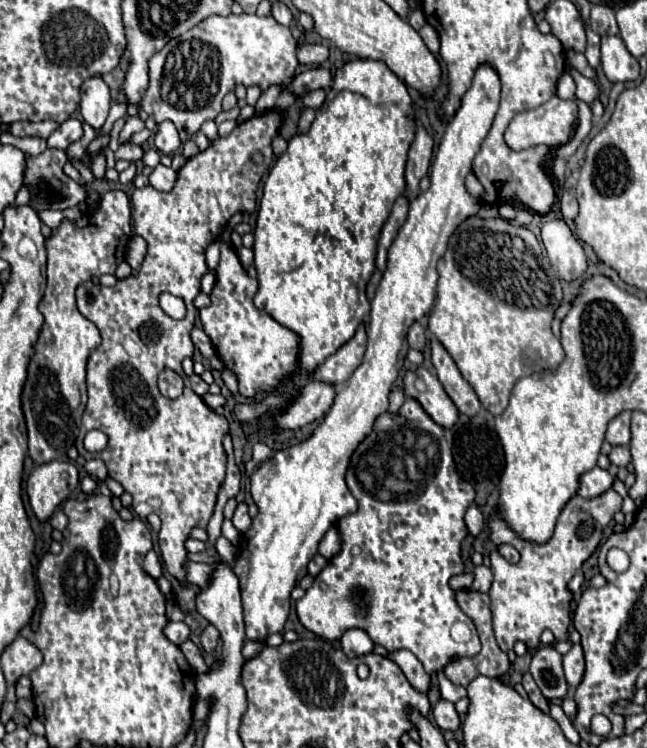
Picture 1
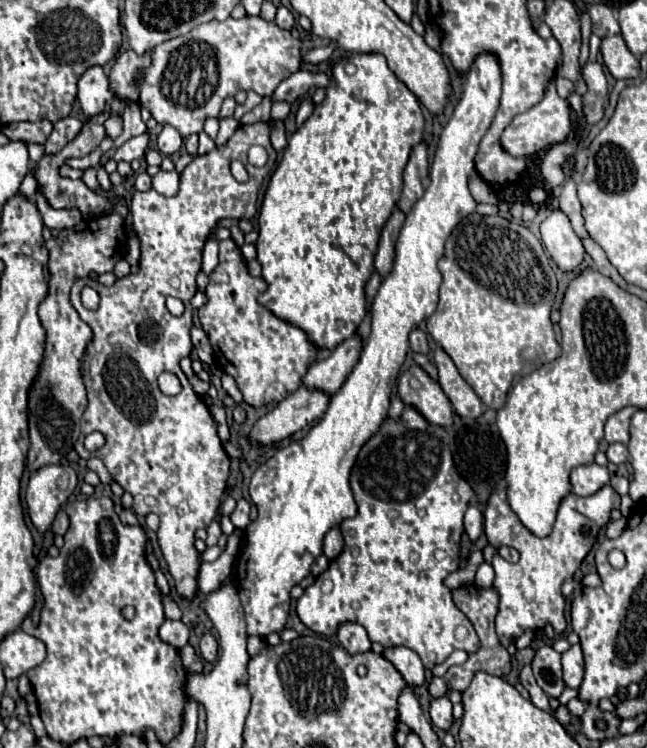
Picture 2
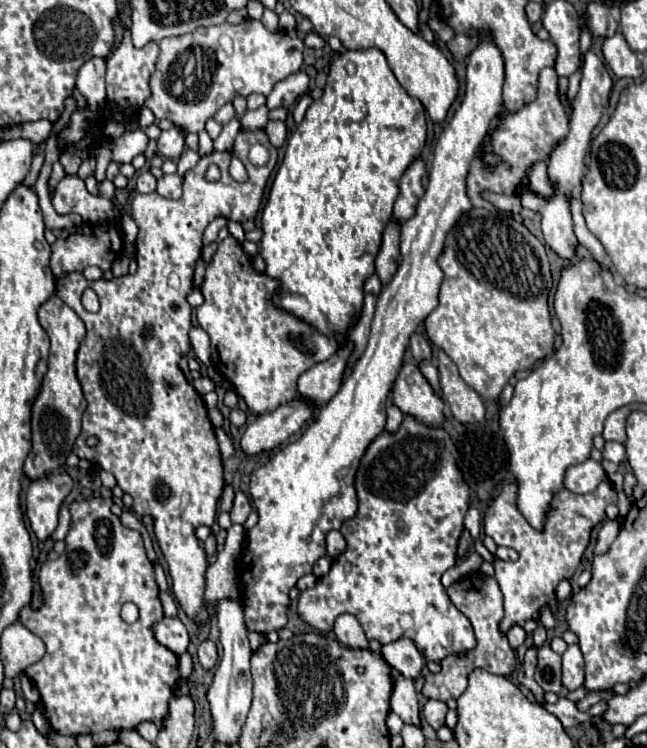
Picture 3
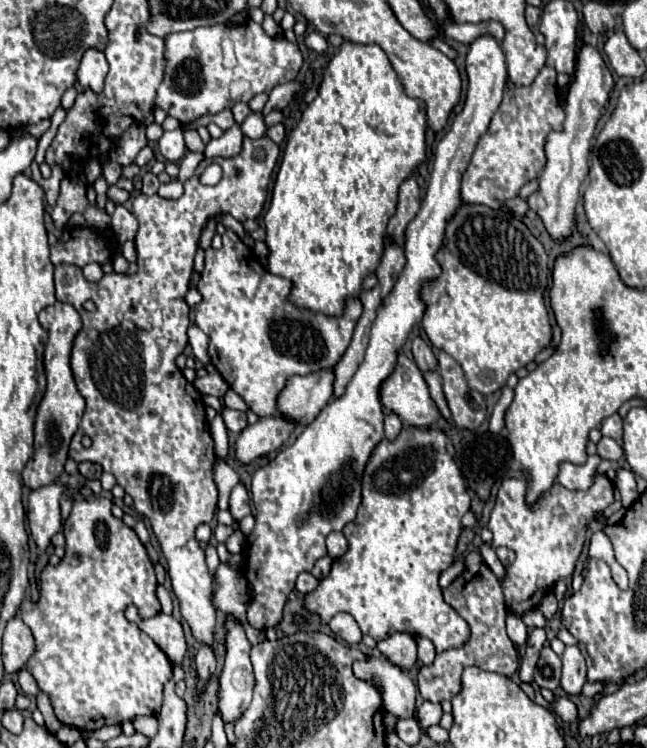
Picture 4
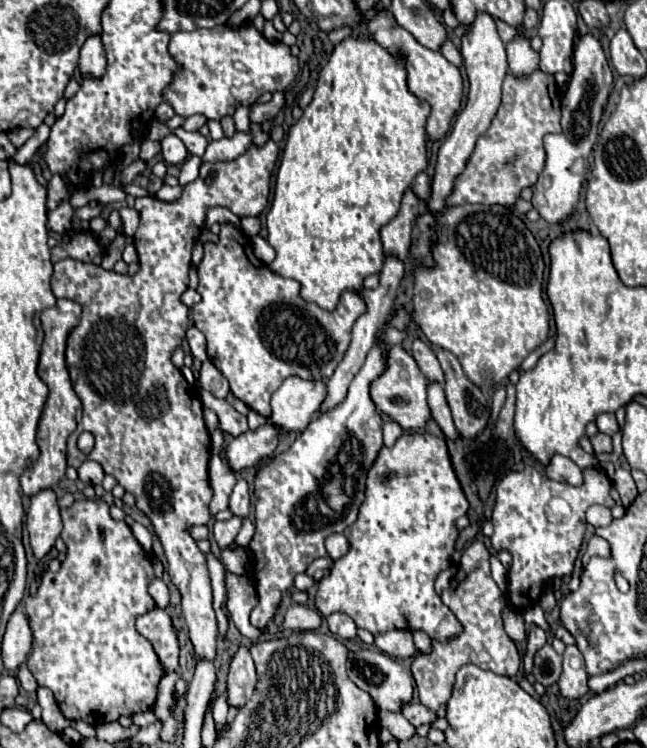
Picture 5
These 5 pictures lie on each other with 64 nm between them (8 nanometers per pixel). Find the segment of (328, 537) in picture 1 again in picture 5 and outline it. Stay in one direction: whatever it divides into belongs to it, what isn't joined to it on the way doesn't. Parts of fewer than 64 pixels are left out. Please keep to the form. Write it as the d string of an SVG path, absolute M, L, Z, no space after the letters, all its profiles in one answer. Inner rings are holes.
M332 534L326 540L326 550L328 550L328 556L332 560L338 560L340 556L344 556L350 550L350 544L348 544L348 540L346 540L344 534Z

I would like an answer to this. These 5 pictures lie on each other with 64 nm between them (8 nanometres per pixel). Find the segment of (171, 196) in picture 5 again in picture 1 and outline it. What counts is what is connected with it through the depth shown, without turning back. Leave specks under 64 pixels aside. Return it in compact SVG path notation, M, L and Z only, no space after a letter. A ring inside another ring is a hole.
M158 164L154 168L154 172L150 174L150 186L154 186L160 192L170 192L170 188L174 188L174 180L176 180L176 172L172 168L166 168L162 164Z

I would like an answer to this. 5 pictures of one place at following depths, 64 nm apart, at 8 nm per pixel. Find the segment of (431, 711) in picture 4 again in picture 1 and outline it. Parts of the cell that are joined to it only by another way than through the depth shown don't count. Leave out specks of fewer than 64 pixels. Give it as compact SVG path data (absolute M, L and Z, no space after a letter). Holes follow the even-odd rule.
M440 698L440 700L434 704L432 716L434 716L438 728L442 728L442 730L454 732L454 730L460 726L460 716L456 714L454 704L448 702L448 700L444 700L444 698Z

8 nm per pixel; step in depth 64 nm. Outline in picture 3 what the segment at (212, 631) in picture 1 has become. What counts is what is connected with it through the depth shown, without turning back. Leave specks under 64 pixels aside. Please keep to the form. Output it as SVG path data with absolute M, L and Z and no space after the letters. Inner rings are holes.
M204 640L198 646L198 660L200 660L200 664L202 664L204 670L212 670L216 666L218 654L216 654L216 646L210 640Z

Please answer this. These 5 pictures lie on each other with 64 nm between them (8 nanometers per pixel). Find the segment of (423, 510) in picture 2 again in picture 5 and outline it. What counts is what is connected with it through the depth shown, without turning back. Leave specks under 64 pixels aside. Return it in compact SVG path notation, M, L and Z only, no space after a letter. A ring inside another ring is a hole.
M402 434L392 448L380 450L374 466L368 472L366 500L360 506L358 520L344 530L350 550L338 558L330 574L320 580L316 594L318 610L324 616L332 612L344 612L356 622L358 628L364 628L372 634L380 634L390 628L424 630L430 638L438 640L448 640L450 636L458 634L460 622L434 592L434 578L452 564L450 558L458 538L454 520L464 516L466 510L468 500L450 466L446 442L434 436Z

